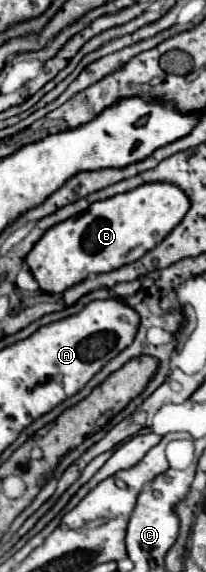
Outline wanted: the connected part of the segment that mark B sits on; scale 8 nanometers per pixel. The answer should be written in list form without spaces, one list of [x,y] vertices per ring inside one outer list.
[[[143,184],[131,192],[99,200],[81,216],[69,218],[45,232],[27,254],[27,266],[39,288],[47,294],[61,294],[89,274],[113,272],[131,264],[161,244],[189,210],[189,198],[173,184]]]

